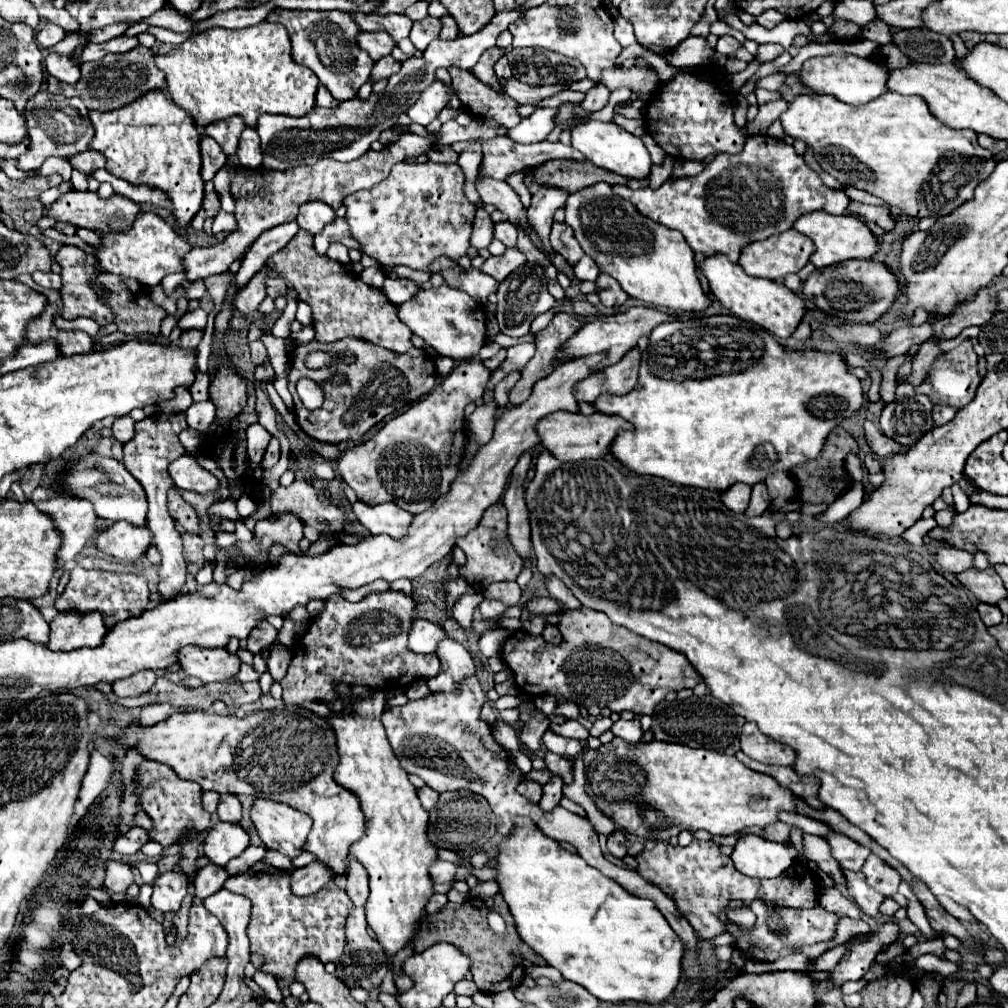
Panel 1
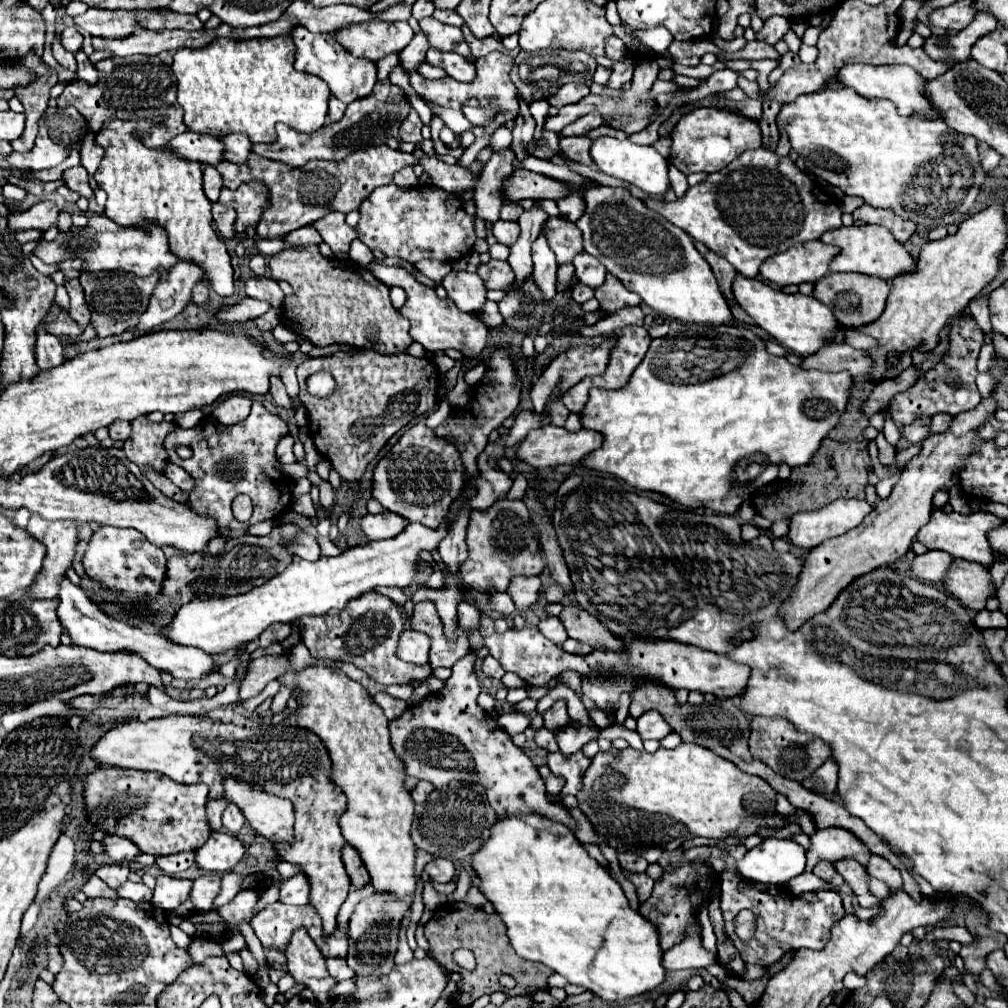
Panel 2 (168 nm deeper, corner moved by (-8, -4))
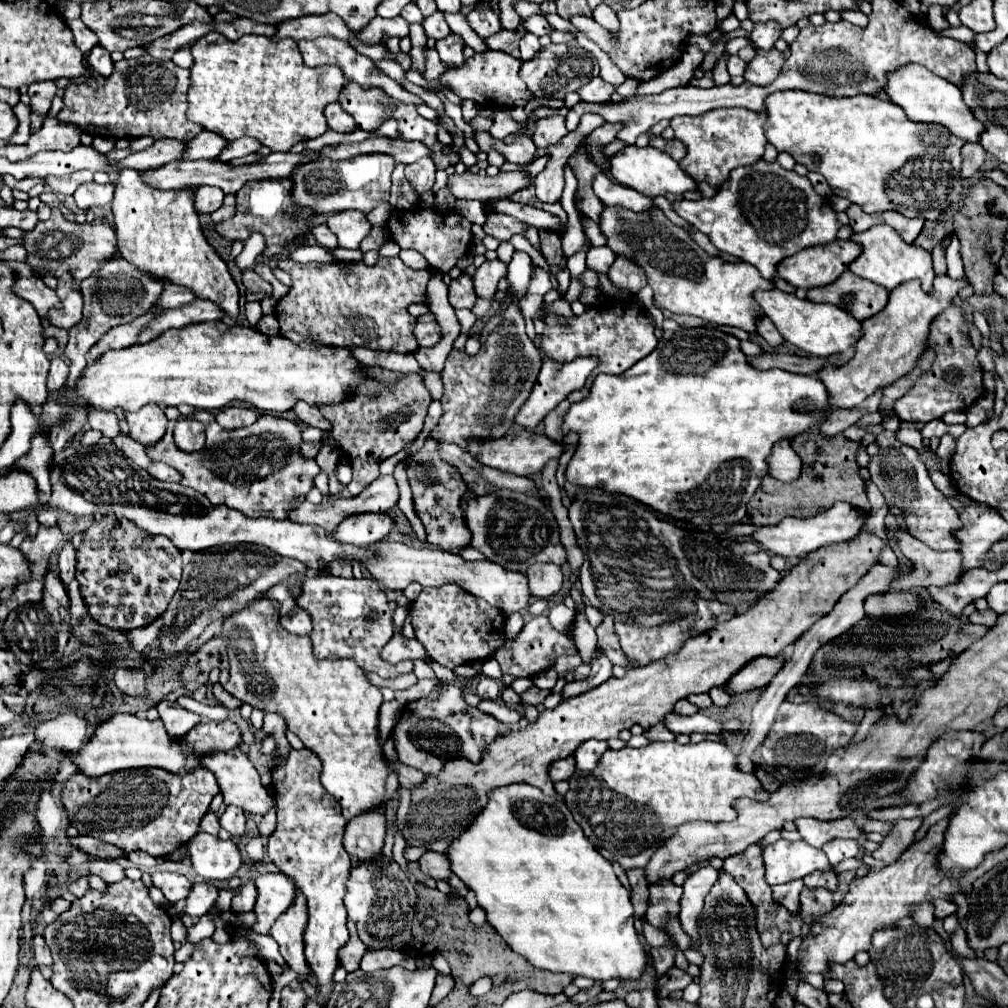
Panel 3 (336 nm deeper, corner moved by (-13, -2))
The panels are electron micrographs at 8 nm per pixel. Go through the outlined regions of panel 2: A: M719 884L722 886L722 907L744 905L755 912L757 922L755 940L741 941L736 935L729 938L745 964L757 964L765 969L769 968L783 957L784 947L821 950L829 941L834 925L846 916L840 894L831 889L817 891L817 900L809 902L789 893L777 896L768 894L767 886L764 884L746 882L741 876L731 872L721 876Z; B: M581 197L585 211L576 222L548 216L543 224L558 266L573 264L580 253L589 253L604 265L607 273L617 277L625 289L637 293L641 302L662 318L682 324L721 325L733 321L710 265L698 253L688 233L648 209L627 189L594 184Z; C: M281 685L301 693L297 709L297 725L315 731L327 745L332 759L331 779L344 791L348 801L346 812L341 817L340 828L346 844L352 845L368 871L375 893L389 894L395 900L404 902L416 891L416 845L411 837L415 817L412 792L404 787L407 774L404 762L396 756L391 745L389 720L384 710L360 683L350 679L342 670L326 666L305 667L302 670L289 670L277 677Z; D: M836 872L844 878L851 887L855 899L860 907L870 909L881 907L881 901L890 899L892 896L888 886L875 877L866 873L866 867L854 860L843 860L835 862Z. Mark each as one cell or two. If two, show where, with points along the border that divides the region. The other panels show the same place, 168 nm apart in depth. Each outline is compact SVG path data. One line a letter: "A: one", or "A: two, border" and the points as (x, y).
A: one
B: two, border (575, 222), (574, 224), (580, 231), (584, 251)
C: one
D: two, border (870, 877), (867, 881), (867, 887), (880, 901)

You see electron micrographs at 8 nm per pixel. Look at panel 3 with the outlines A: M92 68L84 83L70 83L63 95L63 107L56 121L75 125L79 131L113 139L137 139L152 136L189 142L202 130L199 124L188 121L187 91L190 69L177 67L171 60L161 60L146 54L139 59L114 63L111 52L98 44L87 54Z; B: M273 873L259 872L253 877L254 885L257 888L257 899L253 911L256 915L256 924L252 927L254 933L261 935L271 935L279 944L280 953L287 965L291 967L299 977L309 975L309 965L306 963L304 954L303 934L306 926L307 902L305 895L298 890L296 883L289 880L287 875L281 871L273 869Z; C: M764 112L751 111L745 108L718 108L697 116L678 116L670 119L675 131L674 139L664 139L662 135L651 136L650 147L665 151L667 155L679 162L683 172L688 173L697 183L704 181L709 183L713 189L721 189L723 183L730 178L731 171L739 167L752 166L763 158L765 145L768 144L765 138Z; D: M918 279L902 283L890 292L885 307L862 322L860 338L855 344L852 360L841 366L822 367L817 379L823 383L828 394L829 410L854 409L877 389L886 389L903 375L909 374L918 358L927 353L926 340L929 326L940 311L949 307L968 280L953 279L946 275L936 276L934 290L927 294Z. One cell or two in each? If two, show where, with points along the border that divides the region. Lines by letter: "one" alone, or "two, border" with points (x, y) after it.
A: two, border (114, 63), (112, 72), (108, 76), (92, 70)
B: two, border (297, 889), (292, 898), (292, 903), (270, 926), (270, 933)
C: two, border (675, 138), (678, 138), (685, 146), (685, 153), (680, 162)
D: one

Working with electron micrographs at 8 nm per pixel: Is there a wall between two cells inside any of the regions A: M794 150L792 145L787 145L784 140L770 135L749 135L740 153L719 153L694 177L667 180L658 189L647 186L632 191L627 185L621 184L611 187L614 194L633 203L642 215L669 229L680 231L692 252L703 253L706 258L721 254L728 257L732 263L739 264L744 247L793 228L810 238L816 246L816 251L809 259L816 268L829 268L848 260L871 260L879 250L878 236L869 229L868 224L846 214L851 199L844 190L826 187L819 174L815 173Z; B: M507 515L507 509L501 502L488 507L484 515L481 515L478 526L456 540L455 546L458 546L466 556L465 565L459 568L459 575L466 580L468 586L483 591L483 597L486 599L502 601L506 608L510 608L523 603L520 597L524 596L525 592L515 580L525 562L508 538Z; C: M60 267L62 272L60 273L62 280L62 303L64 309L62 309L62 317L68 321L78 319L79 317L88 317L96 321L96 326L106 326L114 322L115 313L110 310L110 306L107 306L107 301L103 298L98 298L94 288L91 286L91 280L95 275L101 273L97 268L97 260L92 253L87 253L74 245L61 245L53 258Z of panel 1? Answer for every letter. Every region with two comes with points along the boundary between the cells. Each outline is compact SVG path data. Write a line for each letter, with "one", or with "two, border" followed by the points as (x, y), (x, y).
A: two, border (845, 214), (831, 214), (823, 210), (815, 210), (803, 214), (793, 224), (793, 227)
B: two, border (514, 581), (499, 580), (492, 582), (483, 592)
C: one

